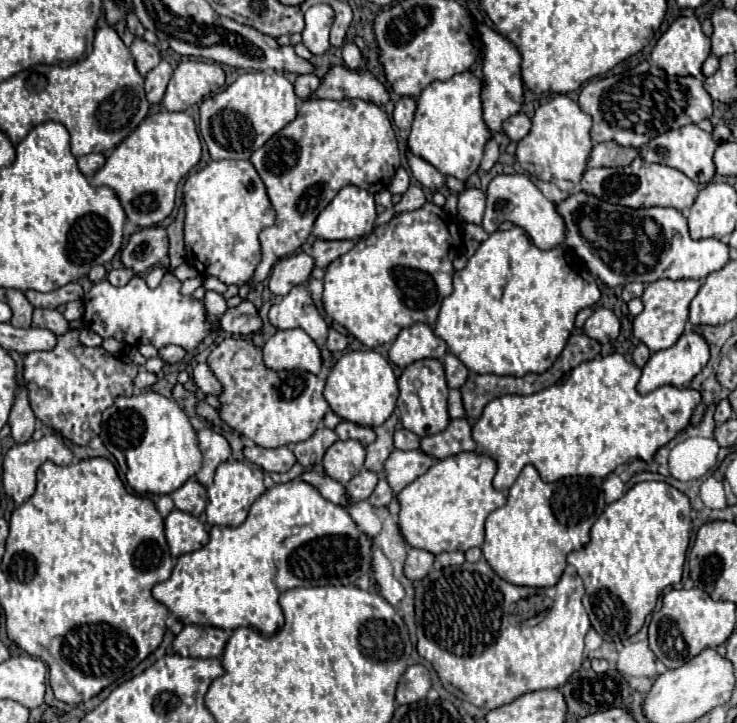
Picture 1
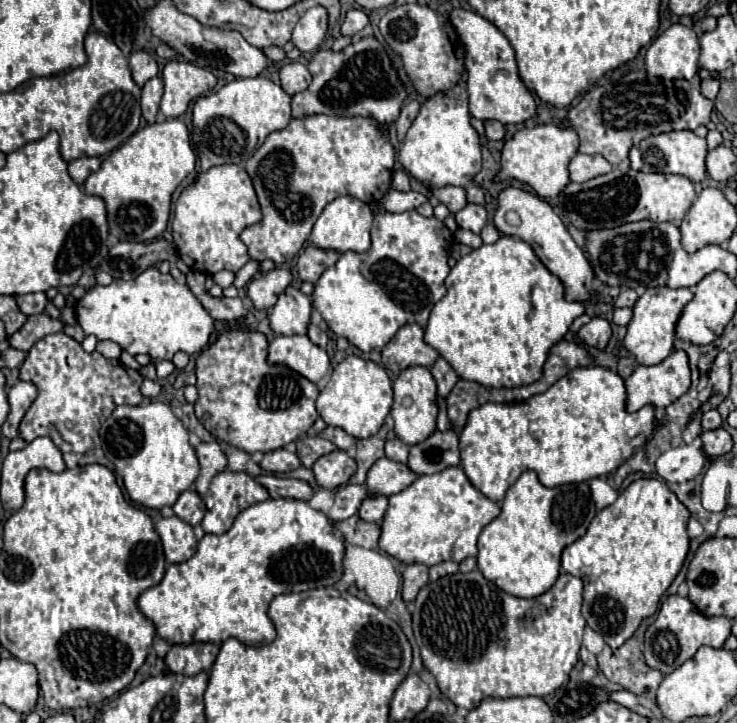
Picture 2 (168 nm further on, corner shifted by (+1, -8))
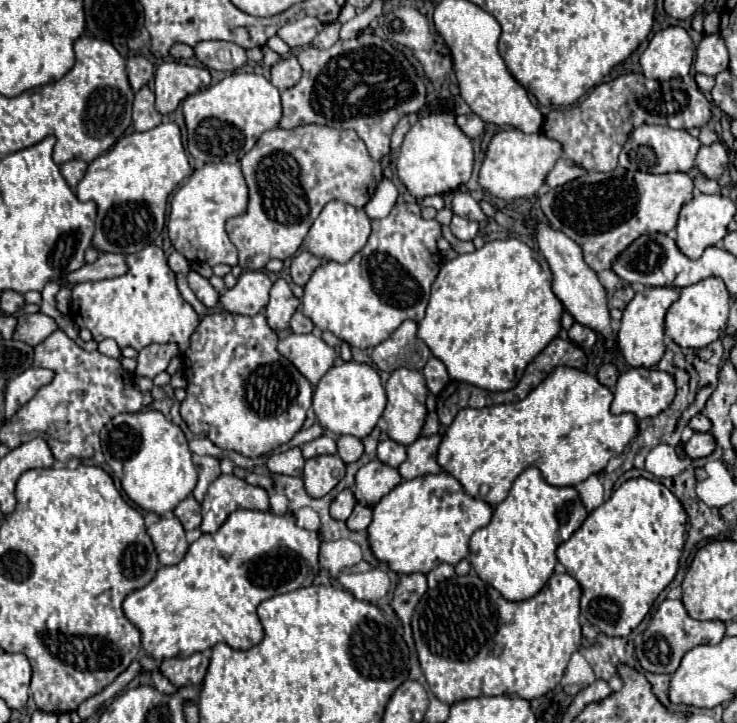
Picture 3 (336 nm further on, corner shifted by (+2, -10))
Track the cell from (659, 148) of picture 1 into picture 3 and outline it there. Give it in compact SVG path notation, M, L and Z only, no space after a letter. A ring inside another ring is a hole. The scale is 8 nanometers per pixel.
M644 124L642 128L636 128L630 132L626 144L622 146L622 152L618 156L618 164L626 170L640 170L650 174L666 174L666 172L688 172L694 168L694 158L700 148L700 140L692 138L686 130L674 130L658 124Z

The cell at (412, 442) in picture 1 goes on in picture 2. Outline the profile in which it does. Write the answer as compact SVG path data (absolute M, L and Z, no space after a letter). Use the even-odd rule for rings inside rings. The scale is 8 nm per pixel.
M399 438L387 440L387 444L385 444L385 456L391 458L391 460L397 460L397 462L407 462L409 446L405 442L401 442Z

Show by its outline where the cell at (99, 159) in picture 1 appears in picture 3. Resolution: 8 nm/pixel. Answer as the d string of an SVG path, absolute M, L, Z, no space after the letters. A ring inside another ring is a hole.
M70 160L70 162L64 162L60 164L60 172L64 176L64 180L68 182L68 186L74 190L78 186L78 182L82 180L84 172L86 172L88 164L84 160Z

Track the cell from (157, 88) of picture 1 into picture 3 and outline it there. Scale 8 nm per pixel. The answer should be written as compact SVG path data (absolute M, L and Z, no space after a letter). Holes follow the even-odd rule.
M148 86L136 92L134 108L132 108L132 122L138 132L150 130L162 122L162 114L154 108L154 92Z

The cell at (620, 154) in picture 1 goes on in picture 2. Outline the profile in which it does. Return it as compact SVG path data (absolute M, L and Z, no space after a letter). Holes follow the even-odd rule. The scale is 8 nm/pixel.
M577 154L569 164L571 182L587 182L587 180L591 180L595 176L609 174L611 170L613 170L611 162L607 162L605 158L599 158L599 154L595 154L595 156Z

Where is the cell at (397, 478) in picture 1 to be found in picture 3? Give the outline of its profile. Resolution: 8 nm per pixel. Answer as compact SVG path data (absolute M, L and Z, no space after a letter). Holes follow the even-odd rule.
M372 460L370 464L364 464L356 474L354 484L354 498L362 506L376 506L378 500L388 494L394 486L400 484L400 474L396 468L382 464L380 460Z

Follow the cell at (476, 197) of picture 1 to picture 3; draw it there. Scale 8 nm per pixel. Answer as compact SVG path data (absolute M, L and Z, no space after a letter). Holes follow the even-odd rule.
M452 216L450 228L452 228L452 234L460 240L474 240L474 236L478 234L478 222L466 220L462 216Z

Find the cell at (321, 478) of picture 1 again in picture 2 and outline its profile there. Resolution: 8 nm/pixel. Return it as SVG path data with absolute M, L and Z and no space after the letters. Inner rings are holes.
M263 474L255 478L259 484L263 484L271 498L297 498L297 500L311 500L315 496L315 490L303 482L303 480L295 480L295 478L277 478L273 474Z

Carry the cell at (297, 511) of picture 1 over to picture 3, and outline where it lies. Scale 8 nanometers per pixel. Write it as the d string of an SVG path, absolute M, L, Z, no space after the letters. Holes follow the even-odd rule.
M236 510L214 534L202 534L190 544L186 556L174 566L160 566L156 576L140 590L126 596L122 610L126 618L140 630L144 652L162 662L166 658L186 658L194 652L204 652L218 642L234 650L250 650L264 638L262 624L256 616L256 606L276 594L292 592L300 586L310 586L318 574L320 536L296 526L290 514L276 516L260 510Z

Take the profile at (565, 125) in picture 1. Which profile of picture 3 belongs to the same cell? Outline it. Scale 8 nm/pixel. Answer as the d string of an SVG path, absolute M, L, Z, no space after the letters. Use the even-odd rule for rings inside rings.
M516 128L500 130L490 138L478 174L478 184L492 196L502 200L530 198L544 186L546 174L560 156L562 156L562 146L556 140L546 138L544 134L524 134L522 130Z

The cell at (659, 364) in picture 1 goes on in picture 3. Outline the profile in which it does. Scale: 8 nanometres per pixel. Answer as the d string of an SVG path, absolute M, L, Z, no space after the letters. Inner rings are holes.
M632 368L620 374L610 410L614 414L630 412L638 420L658 416L674 400L674 378L656 368Z

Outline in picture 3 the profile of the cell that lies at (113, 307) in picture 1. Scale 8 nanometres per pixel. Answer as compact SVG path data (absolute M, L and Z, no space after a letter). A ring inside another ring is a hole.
M150 244L144 250L126 256L126 264L128 272L122 276L84 282L72 288L72 320L80 328L88 328L96 342L112 338L120 348L132 346L136 350L142 350L152 342L176 342L184 352L200 318L194 308L180 296L176 274L170 270L164 250Z

